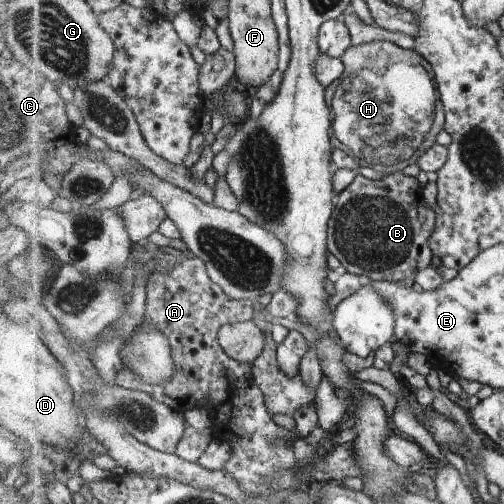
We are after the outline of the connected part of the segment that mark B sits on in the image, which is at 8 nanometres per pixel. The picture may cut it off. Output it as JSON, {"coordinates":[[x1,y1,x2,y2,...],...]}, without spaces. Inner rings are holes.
{"coordinates":[[399,169,376,180,359,175,337,196,334,214,328,223,328,248,349,273,367,280,393,281,413,287,417,285,418,274,429,268,434,259,430,238,437,218,437,212,423,198,423,188,416,177,403,174]]}

